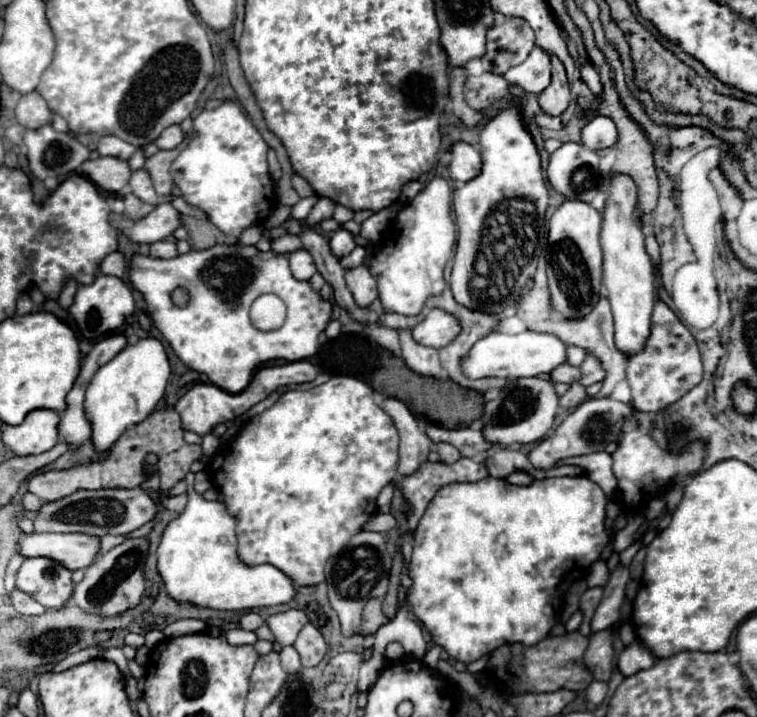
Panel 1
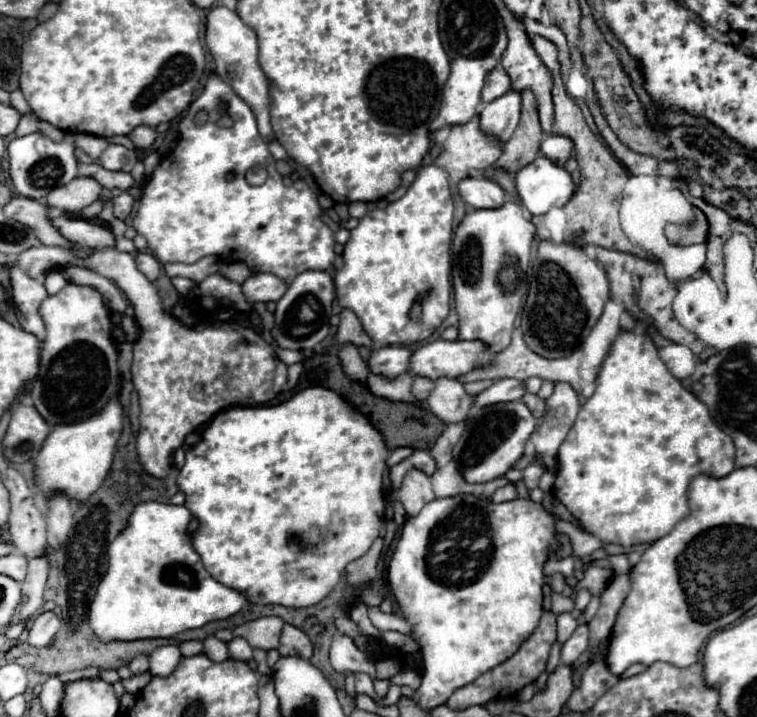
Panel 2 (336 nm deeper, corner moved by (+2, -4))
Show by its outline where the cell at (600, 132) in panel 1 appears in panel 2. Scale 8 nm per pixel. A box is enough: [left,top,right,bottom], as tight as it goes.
[541,134,575,166]

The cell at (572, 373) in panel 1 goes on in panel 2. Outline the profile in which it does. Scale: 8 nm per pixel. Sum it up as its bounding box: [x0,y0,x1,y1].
[475,378,527,406]

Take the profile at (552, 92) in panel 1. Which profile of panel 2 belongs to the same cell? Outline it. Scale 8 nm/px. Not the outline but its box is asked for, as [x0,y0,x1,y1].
[495,90,543,172]

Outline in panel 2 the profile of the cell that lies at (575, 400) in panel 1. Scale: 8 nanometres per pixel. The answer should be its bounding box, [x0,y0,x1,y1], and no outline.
[521,394,545,418]

